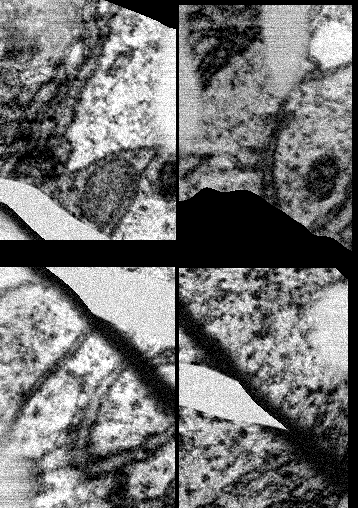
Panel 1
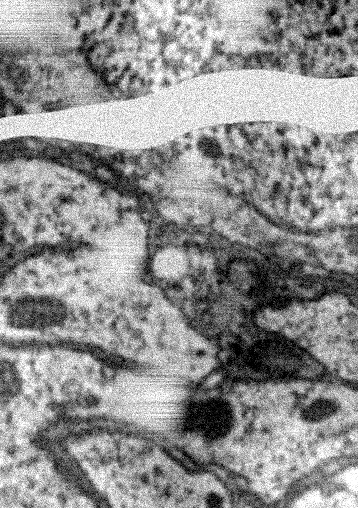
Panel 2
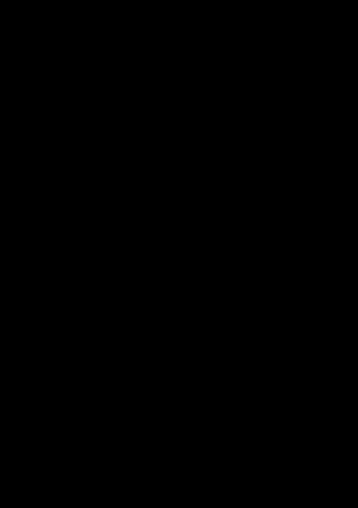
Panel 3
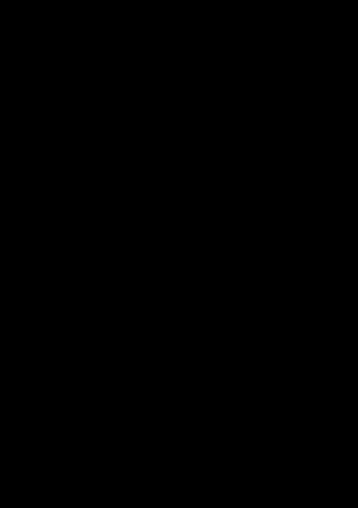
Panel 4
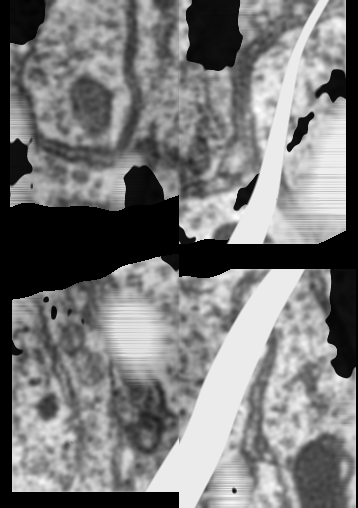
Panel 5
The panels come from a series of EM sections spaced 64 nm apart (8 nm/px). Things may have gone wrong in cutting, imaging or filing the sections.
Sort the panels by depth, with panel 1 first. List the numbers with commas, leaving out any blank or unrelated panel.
1, 2, 5

